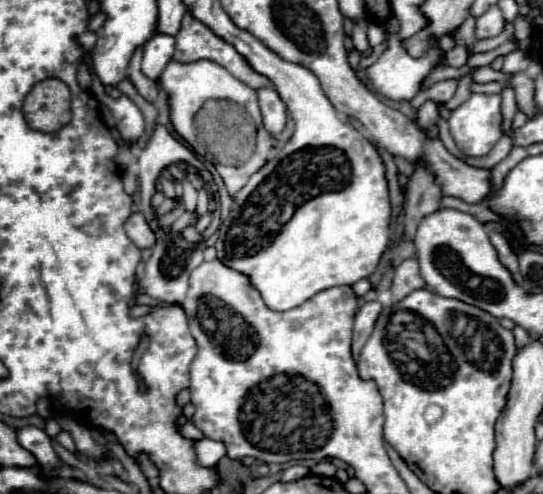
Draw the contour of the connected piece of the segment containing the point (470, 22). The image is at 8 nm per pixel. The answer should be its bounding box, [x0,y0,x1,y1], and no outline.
[452,16,476,46]

